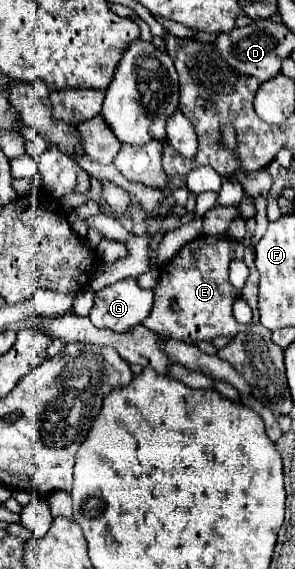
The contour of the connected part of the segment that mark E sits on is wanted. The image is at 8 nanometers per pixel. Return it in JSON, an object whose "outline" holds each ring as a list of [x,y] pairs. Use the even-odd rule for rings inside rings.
{"outline":[[[226,235],[220,237],[196,237],[190,243],[186,243],[172,261],[168,261],[162,267],[160,281],[154,289],[154,307],[144,327],[152,329],[154,333],[162,337],[172,337],[180,339],[184,343],[196,343],[196,341],[212,341],[214,337],[220,335],[236,335],[238,331],[244,329],[234,315],[232,315],[232,305],[236,299],[244,299],[254,317],[252,323],[260,321],[258,315],[258,271],[254,267],[254,249],[250,245],[244,245],[236,239],[230,239]],[[234,259],[240,259],[246,263],[250,269],[250,275],[246,279],[246,285],[242,291],[234,289],[228,281],[230,273],[230,263]]]}

